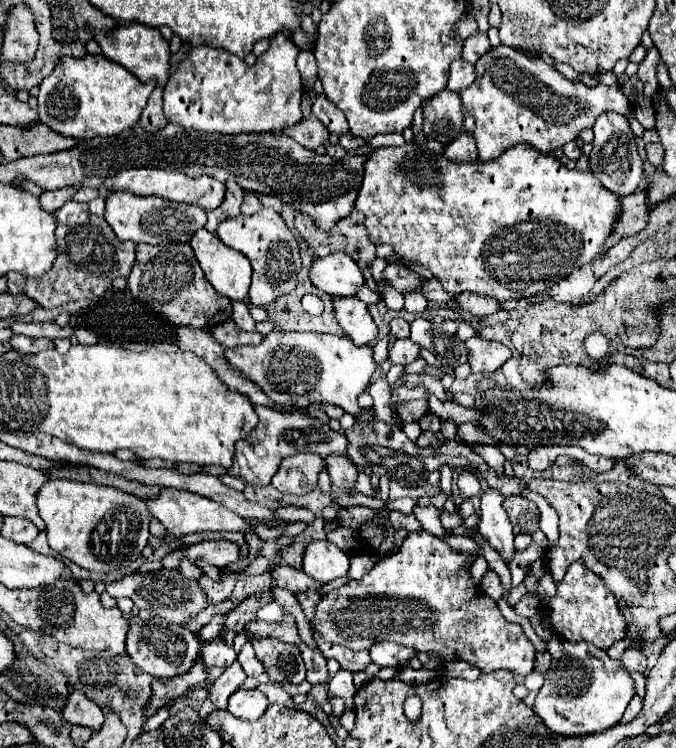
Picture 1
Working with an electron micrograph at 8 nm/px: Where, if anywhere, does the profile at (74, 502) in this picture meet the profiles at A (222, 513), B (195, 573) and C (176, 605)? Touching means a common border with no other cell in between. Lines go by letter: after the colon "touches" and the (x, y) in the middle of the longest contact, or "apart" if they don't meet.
A: touches (148, 509)
B: apart
C: touches (116, 578)

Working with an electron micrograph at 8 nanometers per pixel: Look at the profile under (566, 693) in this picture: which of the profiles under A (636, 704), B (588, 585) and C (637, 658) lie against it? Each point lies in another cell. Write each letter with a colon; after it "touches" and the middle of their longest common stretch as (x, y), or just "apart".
A: touches (626, 707)
B: touches (582, 642)
C: touches (624, 668)

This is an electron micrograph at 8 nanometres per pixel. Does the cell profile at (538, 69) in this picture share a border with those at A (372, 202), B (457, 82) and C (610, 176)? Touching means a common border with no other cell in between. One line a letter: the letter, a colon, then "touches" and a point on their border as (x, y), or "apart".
A: touches (515, 146)
B: touches (473, 81)
C: touches (605, 111)

